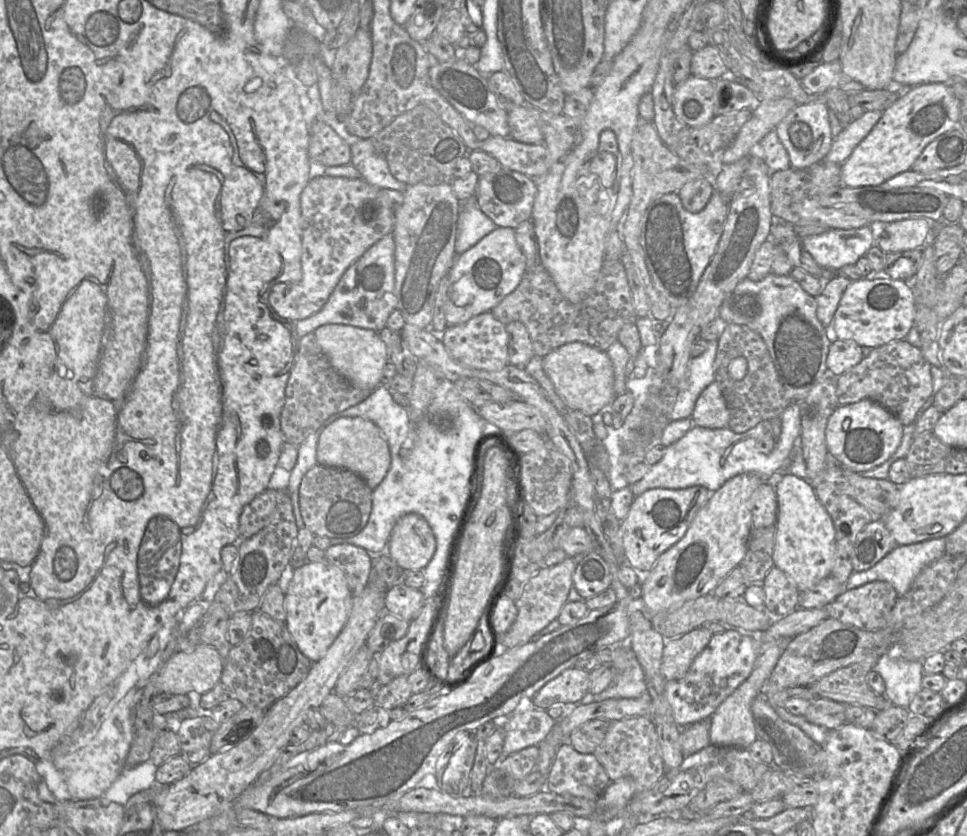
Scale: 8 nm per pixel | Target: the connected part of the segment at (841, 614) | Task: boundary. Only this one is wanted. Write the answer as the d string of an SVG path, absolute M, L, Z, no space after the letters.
M873 581L844 590L824 609L829 618L861 630L876 631L889 623L897 600L897 592L885 581Z

